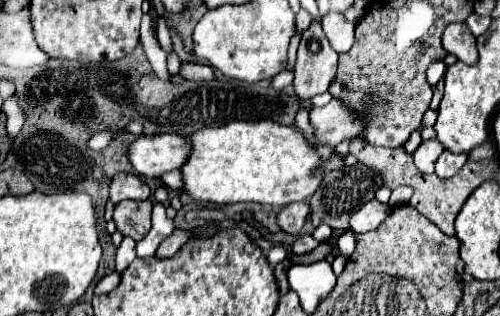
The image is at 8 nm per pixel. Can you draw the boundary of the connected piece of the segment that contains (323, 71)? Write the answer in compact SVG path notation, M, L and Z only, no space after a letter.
M313 20L311 26L303 32L297 64L293 68L293 88L301 102L313 98L315 94L327 92L329 84L335 78L337 70L337 52L331 48L321 22Z

